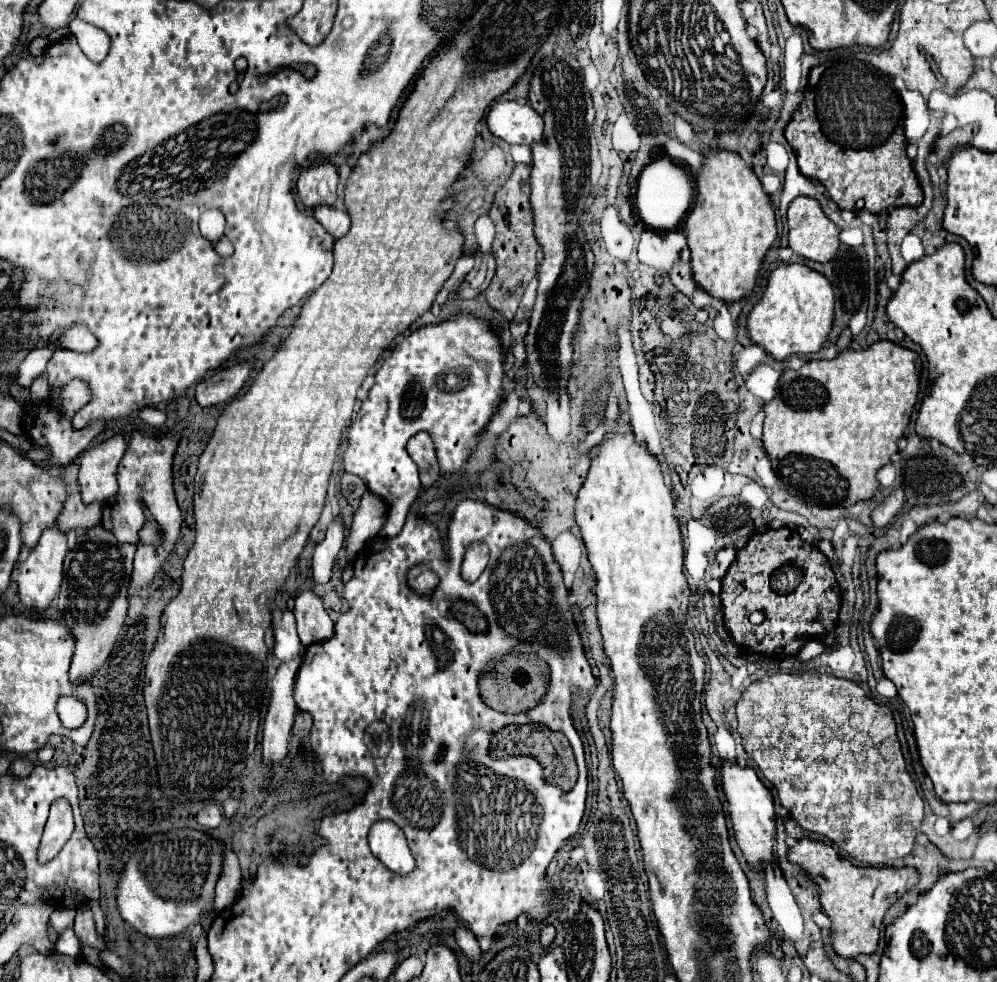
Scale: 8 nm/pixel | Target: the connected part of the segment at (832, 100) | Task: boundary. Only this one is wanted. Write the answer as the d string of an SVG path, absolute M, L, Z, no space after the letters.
M851 60L851 62L827 62L819 64L809 74L809 90L785 128L785 138L797 156L799 170L807 178L817 178L825 184L829 196L841 210L865 210L871 214L891 212L901 206L919 206L923 202L923 190L917 174L907 158L903 104L893 82L881 74L875 66Z

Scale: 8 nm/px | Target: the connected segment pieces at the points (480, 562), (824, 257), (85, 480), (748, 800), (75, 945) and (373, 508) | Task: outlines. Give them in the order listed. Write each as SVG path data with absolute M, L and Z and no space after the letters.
M471 544L463 560L463 578L467 582L475 582L485 570L487 562L489 562L489 548L485 544Z
M799 196L791 202L787 212L789 248L809 260L829 262L839 250L841 230L823 214L815 198Z
M115 434L107 442L87 450L81 456L77 482L85 504L105 502L117 494L117 466L125 450L125 438L121 434Z
M727 764L721 766L721 784L725 796L729 800L729 816L733 822L737 844L751 866L777 866L777 852L775 852L775 830L777 830L777 816L773 806L773 796L769 788L759 780L753 768Z
M73 930L63 932L63 934L59 936L59 940L57 940L55 946L57 946L59 952L69 954L69 956L77 956L77 954L81 952L81 950L79 950L79 940L77 940L77 936L75 936Z
M365 492L355 512L349 538L347 538L347 558L349 560L363 548L363 544L369 538L373 538L385 526L387 516L389 516L389 510L383 498L375 496L373 492Z

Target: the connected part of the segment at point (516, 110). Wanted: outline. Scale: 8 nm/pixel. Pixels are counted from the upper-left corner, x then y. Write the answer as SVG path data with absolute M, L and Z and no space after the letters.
M497 102L487 116L487 126L507 144L533 146L543 140L543 118L527 102Z

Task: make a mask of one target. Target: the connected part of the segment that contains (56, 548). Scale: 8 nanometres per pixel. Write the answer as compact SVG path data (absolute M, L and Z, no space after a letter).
M57 528L43 532L35 550L31 550L27 560L21 564L21 572L17 576L21 602L29 610L43 612L49 606L49 602L57 596L61 580L63 580L63 560L65 560L65 556L67 556L67 538Z

